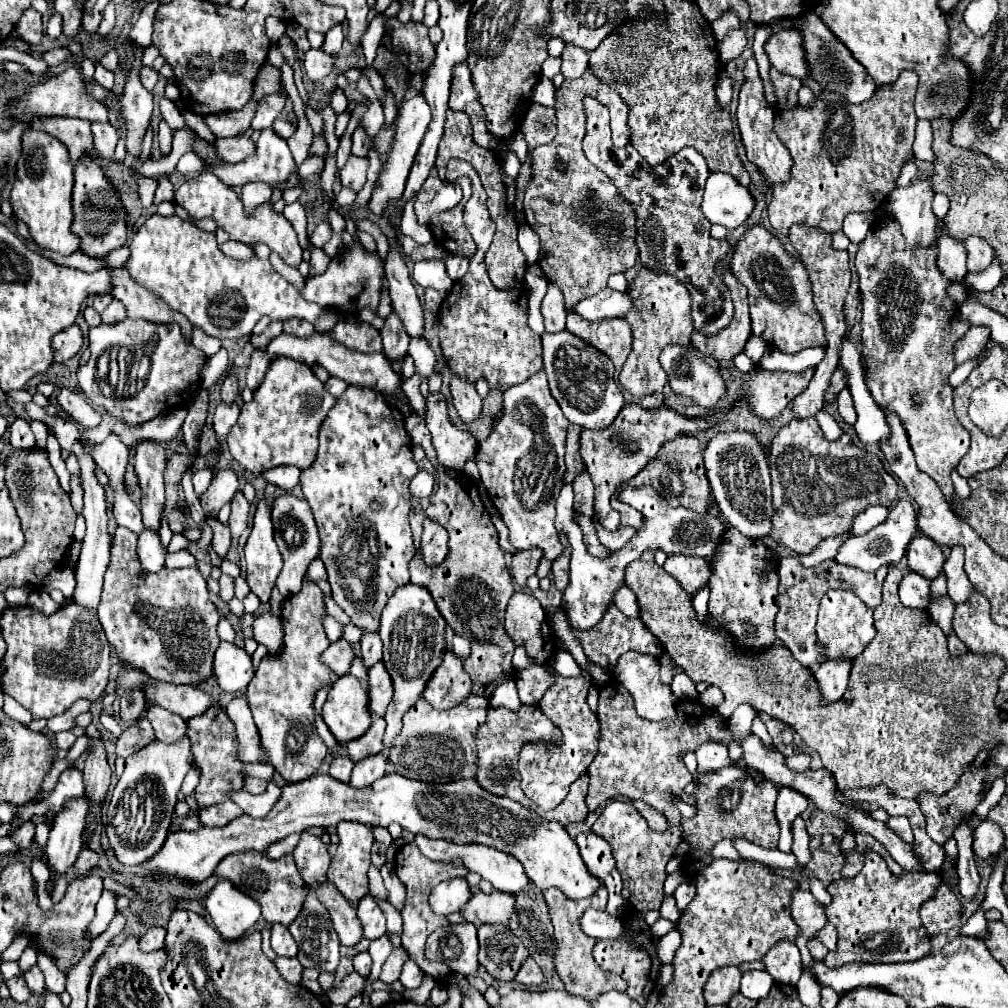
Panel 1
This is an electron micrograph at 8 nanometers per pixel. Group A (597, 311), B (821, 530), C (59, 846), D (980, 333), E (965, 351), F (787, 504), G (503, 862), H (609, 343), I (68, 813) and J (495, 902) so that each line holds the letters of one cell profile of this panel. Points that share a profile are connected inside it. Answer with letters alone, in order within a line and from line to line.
A
B F
C I
D E
G
H
J

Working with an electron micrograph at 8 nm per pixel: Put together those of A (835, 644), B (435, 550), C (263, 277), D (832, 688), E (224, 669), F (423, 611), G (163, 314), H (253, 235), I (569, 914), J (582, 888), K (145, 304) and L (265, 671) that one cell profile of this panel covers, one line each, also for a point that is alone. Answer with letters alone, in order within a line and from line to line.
A
B
C
D
E
F
G K
H
I
J
L

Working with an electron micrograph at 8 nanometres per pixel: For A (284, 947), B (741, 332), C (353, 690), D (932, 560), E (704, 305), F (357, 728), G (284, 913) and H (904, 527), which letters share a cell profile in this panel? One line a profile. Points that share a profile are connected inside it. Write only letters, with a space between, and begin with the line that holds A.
A
B
C F
D
E
G
H

